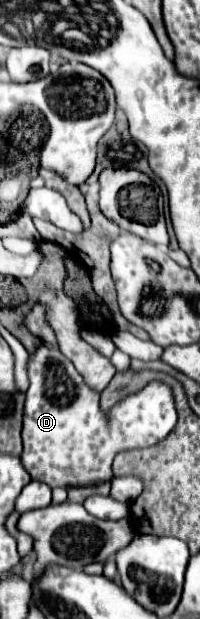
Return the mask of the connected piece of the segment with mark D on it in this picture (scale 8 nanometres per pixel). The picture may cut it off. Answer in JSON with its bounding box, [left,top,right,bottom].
[21,346,177,488]

